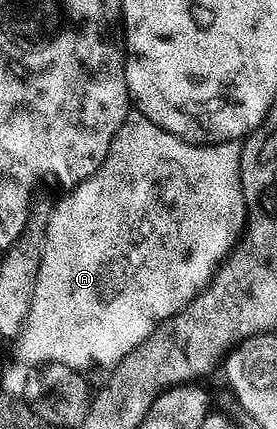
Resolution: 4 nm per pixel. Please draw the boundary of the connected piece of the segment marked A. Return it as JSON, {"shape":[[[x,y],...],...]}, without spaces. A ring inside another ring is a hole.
{"shape":[[[132,110],[117,129],[113,137],[113,145],[109,145],[109,153],[105,161],[85,181],[70,188],[63,200],[56,202],[51,219],[47,223],[45,237],[45,253],[41,257],[41,269],[37,273],[37,285],[33,289],[33,297],[29,305],[27,319],[17,332],[19,339],[19,359],[27,365],[42,365],[44,363],[60,363],[74,367],[76,371],[86,372],[86,367],[104,367],[110,369],[120,363],[157,325],[161,325],[169,317],[173,317],[202,294],[211,284],[220,264],[235,250],[245,230],[247,221],[247,206],[241,189],[239,176],[239,148],[238,142],[233,143],[186,143],[181,137],[153,125],[137,110]]]}

